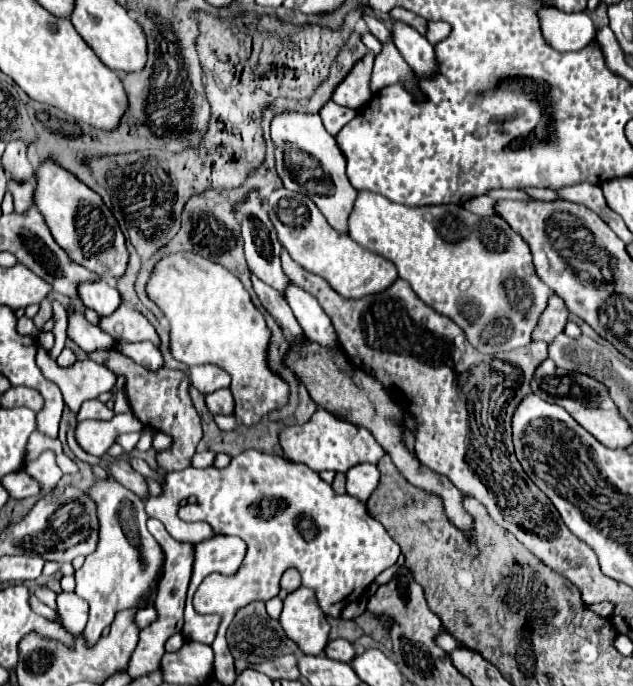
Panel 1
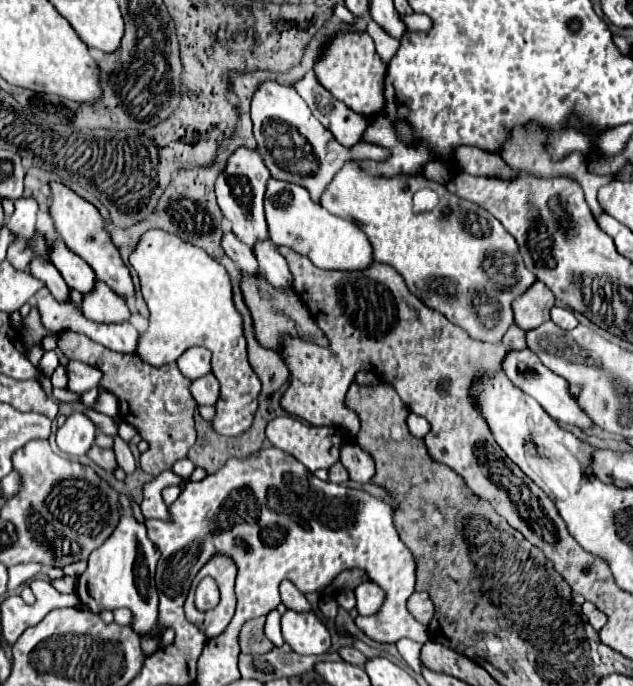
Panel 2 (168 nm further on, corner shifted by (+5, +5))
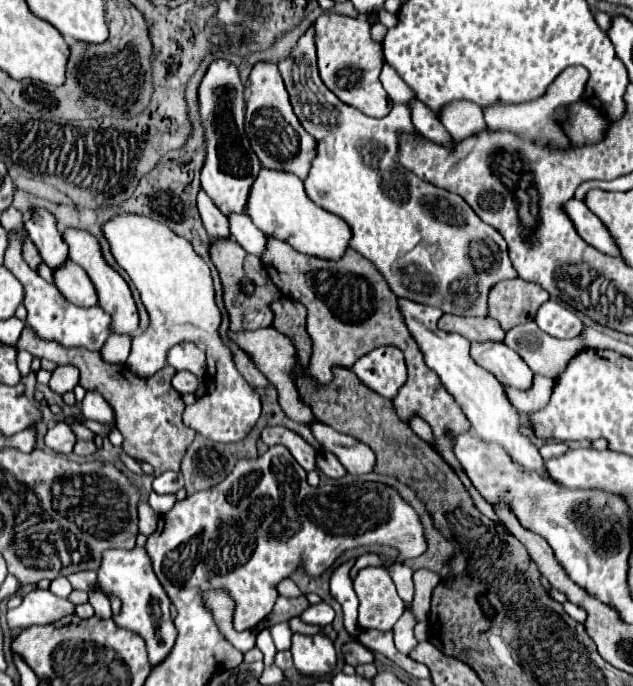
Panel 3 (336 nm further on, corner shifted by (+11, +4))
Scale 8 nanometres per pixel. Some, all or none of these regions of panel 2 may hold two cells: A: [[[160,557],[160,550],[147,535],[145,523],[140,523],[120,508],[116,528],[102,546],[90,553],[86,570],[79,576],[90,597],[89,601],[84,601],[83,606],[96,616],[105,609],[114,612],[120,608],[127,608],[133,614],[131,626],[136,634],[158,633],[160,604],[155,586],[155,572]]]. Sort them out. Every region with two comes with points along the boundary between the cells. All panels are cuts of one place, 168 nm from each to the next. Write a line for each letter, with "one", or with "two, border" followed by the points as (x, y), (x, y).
A: one

